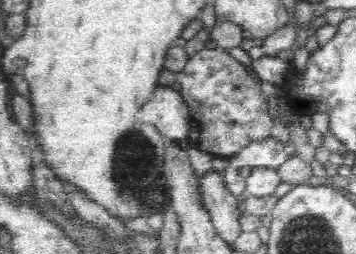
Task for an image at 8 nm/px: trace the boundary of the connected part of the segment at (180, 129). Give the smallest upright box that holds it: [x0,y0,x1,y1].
[142,85,190,143]

